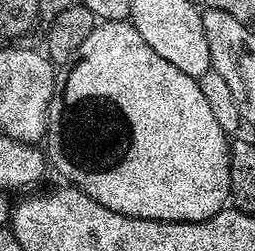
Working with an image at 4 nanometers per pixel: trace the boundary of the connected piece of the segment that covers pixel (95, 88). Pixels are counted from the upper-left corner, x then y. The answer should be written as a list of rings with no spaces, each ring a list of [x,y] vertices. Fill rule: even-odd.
[[[103,21],[85,37],[85,45],[81,45],[77,58],[66,68],[67,76],[62,76],[55,95],[51,98],[47,114],[47,133],[45,136],[45,153],[52,168],[55,167],[64,175],[66,182],[80,189],[89,197],[107,209],[113,209],[122,215],[138,219],[153,219],[155,221],[173,221],[174,223],[196,223],[213,217],[218,211],[228,206],[231,197],[231,153],[229,150],[229,135],[217,125],[213,112],[205,102],[201,93],[201,85],[197,79],[189,77],[189,73],[181,73],[177,65],[169,65],[165,57],[153,53],[145,37],[137,33],[130,21]]]

